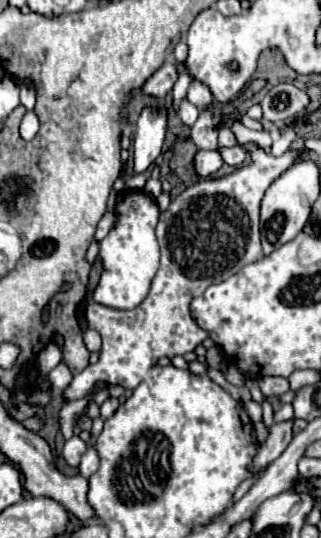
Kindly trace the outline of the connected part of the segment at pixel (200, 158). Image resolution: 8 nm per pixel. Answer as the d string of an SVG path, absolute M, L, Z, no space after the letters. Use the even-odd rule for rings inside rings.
M200 150L194 156L194 174L200 178L208 178L223 165L221 155L216 150Z

